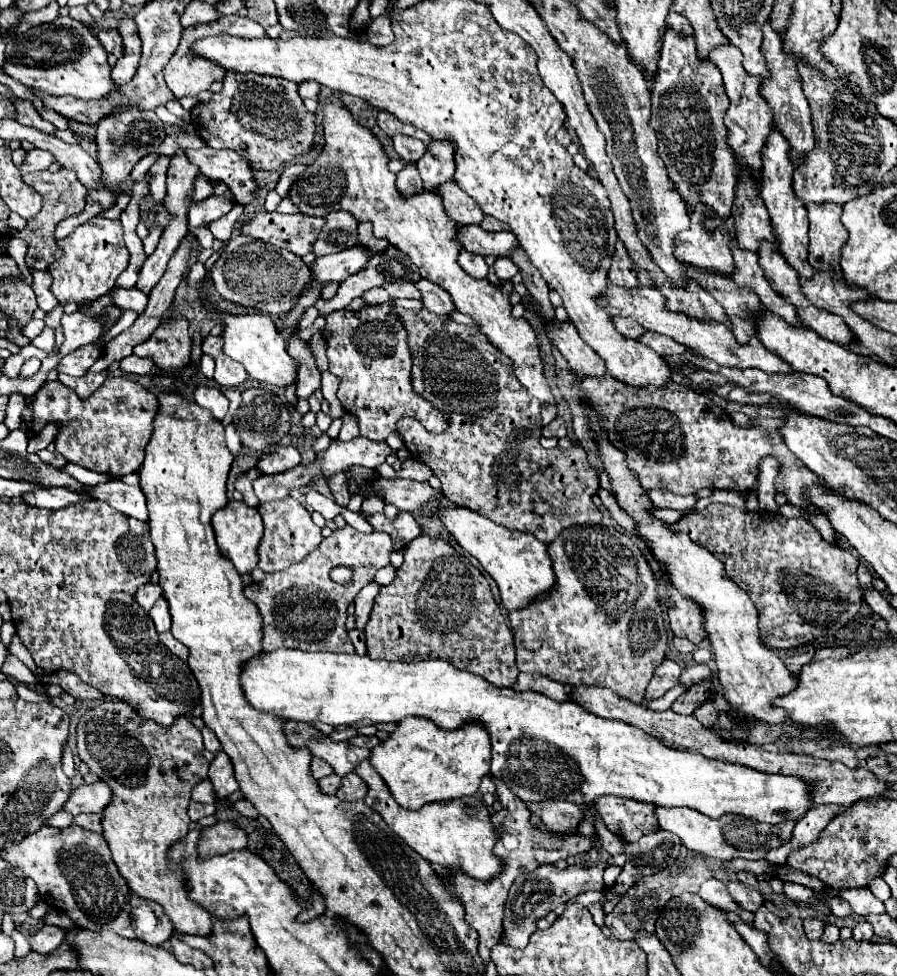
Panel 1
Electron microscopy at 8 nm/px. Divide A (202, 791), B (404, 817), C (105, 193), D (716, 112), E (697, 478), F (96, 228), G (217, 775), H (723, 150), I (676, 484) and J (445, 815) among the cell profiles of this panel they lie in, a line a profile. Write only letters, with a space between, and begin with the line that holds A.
A
B J
C
D H
E I
F
G

